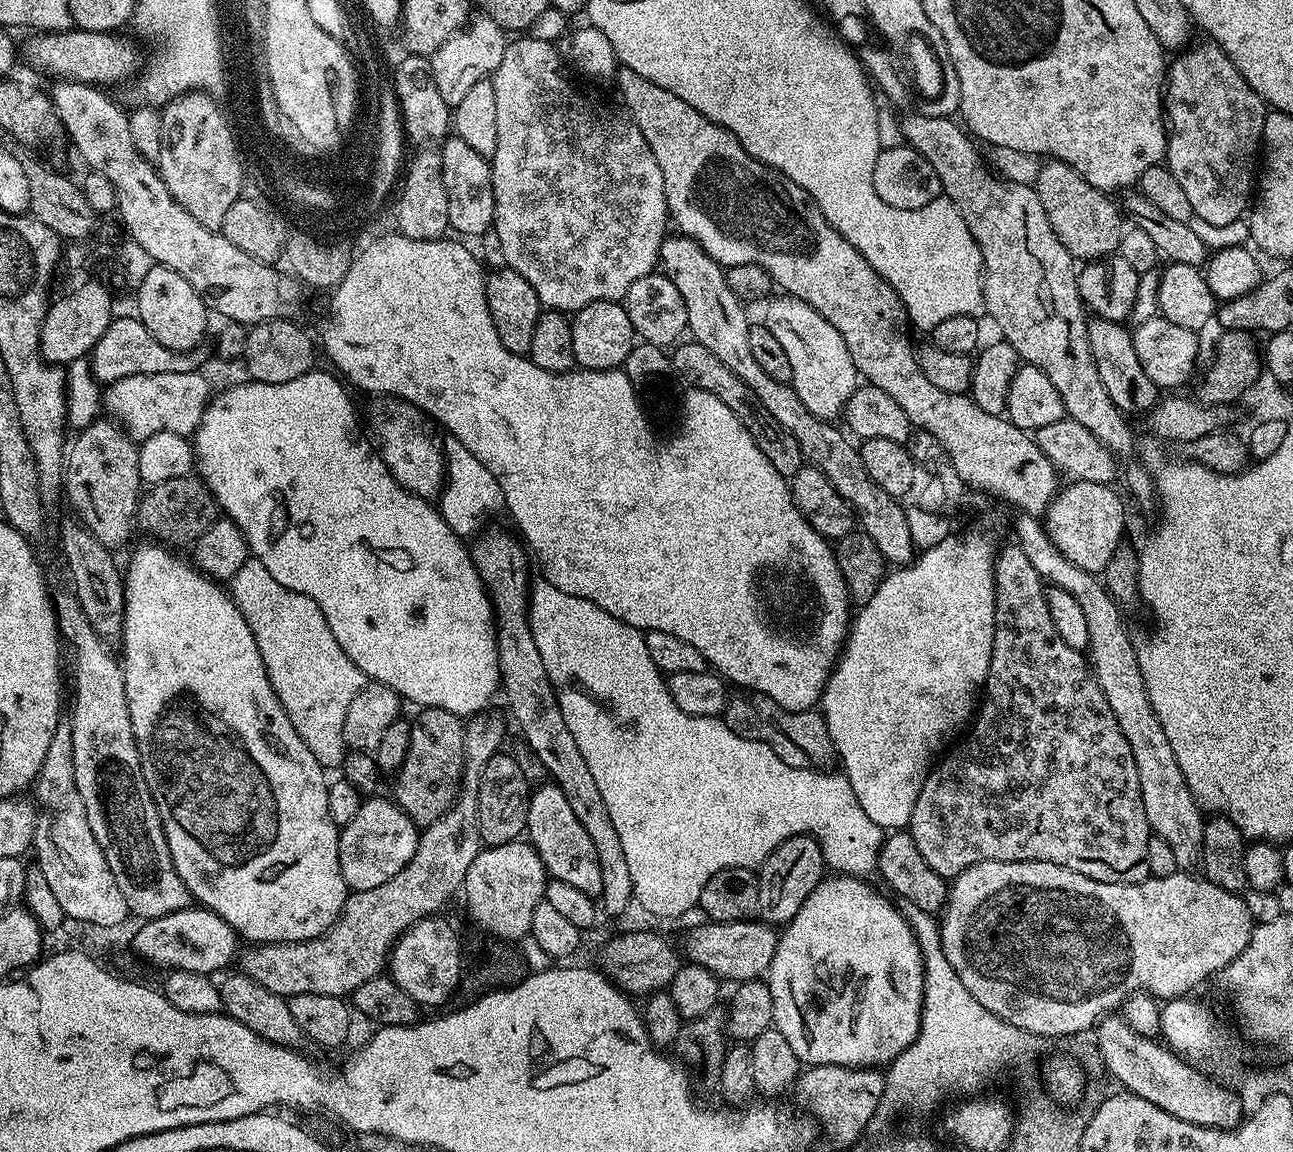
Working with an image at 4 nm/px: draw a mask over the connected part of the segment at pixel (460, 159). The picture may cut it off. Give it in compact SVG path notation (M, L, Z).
M452 134L439 149L442 158L442 178L449 198L449 225L461 232L459 235L480 238L493 227L494 186L489 157L477 154L462 138Z

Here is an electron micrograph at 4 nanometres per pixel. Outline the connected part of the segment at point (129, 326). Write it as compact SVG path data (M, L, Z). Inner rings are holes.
M117 315L97 344L92 347L90 359L92 373L101 385L113 384L118 378L130 378L134 374L186 374L197 371L203 362L203 351L179 352L162 346L148 335L146 326L135 315Z

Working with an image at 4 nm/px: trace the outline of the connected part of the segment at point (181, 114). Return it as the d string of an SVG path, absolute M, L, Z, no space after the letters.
M204 90L186 92L163 105L158 171L170 194L187 210L190 218L198 218L202 226L216 230L234 203L240 174L231 140L220 118L221 105L208 96L211 95Z

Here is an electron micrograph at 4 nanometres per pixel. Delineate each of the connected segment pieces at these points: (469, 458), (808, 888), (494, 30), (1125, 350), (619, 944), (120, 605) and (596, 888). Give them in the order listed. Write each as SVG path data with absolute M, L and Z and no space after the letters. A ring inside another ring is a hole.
M448 438L443 441L444 459L446 461L446 475L444 478L444 490L438 497L438 507L442 518L461 538L475 537L477 533L485 527L484 519L492 516L496 511L501 511L504 495L500 492L498 482L478 458L462 442L454 438ZM480 528L480 529L479 529ZM478 531L476 534L475 532Z
M791 836L786 842L777 846L758 869L758 916L765 924L783 926L789 924L802 910L802 902L820 885L826 876L824 854L820 844L812 836Z
M480 14L477 17L477 20L475 17L471 23L461 28L459 32L455 32L446 42L442 42L439 50L433 52L430 57L434 70L434 82L438 85L443 100L449 106L462 102L464 95L473 88L474 82L489 79L495 72L498 62L502 62L504 57L506 47L504 29L498 27L489 16Z
M1092 318L1088 320L1088 341L1090 354L1094 358L1094 366L1098 366L1098 378L1102 378L1102 386L1106 386L1106 394L1110 394L1110 402L1118 406L1118 410L1125 414L1151 412L1158 403L1158 387L1150 380L1143 370L1138 355L1134 352L1132 332L1119 320L1102 320Z
M628 932L605 942L598 968L621 992L632 998L644 998L653 992L665 991L674 974L678 974L681 963L681 949L677 945L675 948L666 937L656 932Z
M75 518L64 520L60 524L60 544L64 547L64 564L72 575L71 587L76 593L90 626L99 636L119 637L124 630L124 577L122 568L116 565L113 549L106 547L86 526Z
M555 782L547 783L529 795L526 839L536 849L551 879L566 882L582 890L582 894L599 898L602 894L602 870L598 866L598 850L594 850L590 834L586 834L582 822L578 822L566 794L562 794Z

